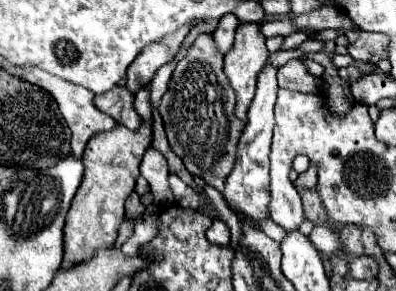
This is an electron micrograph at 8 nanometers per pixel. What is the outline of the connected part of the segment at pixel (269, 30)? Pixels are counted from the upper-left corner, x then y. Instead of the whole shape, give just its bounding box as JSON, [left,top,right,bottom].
[259,20,297,38]

